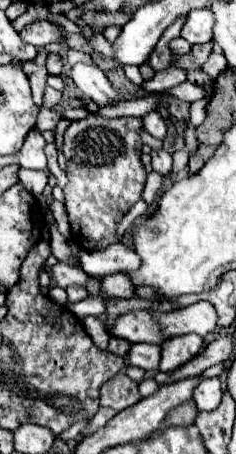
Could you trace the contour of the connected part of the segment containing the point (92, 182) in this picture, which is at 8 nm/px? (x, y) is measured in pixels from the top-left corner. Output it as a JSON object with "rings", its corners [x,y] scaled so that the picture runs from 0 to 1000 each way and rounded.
{"rings":[[[398,249],[347,267],[305,267],[305,275],[280,284],[271,324],[263,324],[288,350],[288,377],[280,377],[288,407],[271,412],[271,452],[297,482],[305,531],[347,548],[441,548],[475,535],[500,535],[492,496],[551,465],[551,456],[593,438],[619,403],[619,377],[593,355],[602,319],[610,319],[593,293],[602,293],[593,258],[449,262]]]}

